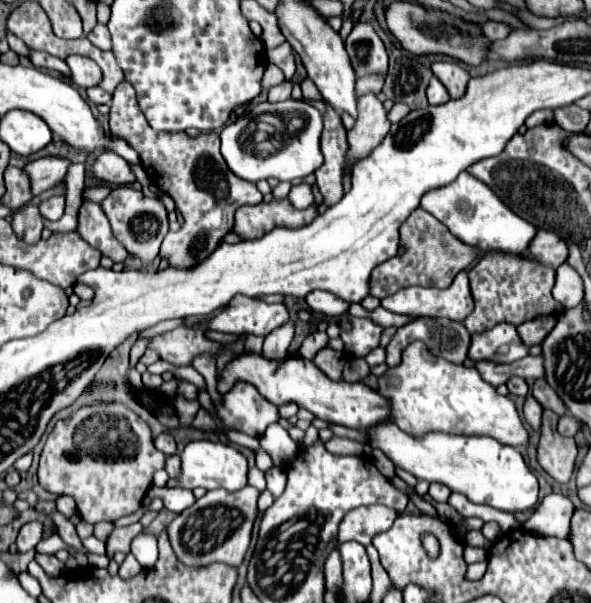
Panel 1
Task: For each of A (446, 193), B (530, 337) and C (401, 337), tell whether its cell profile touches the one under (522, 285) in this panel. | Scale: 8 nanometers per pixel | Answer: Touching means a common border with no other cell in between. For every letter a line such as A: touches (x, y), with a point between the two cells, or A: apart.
A: touches (503, 252)
B: touches (537, 316)
C: touches (466, 328)

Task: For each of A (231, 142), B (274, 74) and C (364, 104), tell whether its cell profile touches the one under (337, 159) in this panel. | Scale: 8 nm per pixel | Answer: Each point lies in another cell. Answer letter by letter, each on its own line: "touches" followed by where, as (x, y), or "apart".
A: touches (319, 144)
B: apart
C: touches (347, 149)

